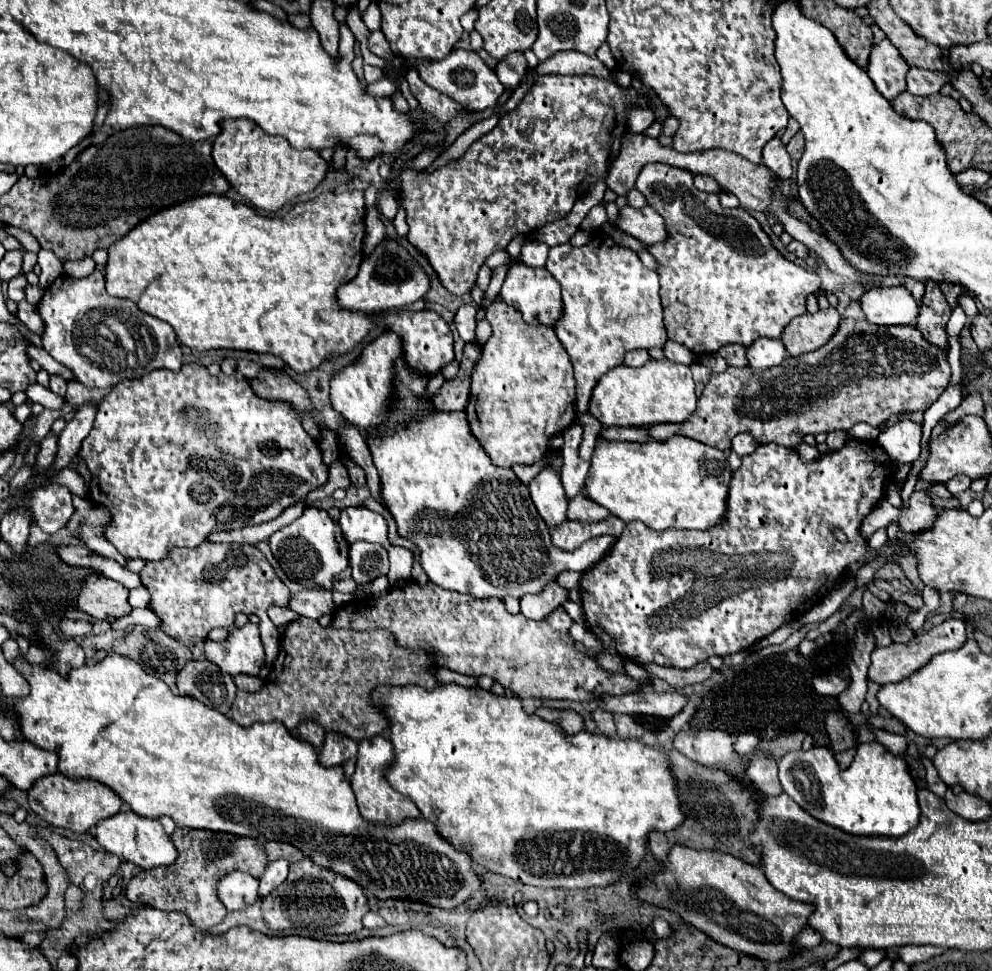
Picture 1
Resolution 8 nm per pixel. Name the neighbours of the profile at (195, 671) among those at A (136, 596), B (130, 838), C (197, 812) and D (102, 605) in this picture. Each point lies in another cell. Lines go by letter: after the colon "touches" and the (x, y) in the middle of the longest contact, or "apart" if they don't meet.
A: apart
B: apart
C: touches (202, 703)
D: apart

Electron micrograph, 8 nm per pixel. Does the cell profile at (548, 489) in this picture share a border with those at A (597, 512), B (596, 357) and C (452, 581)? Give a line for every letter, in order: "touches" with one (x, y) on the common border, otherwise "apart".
A: touches (566, 508)
B: apart
C: touches (536, 508)

